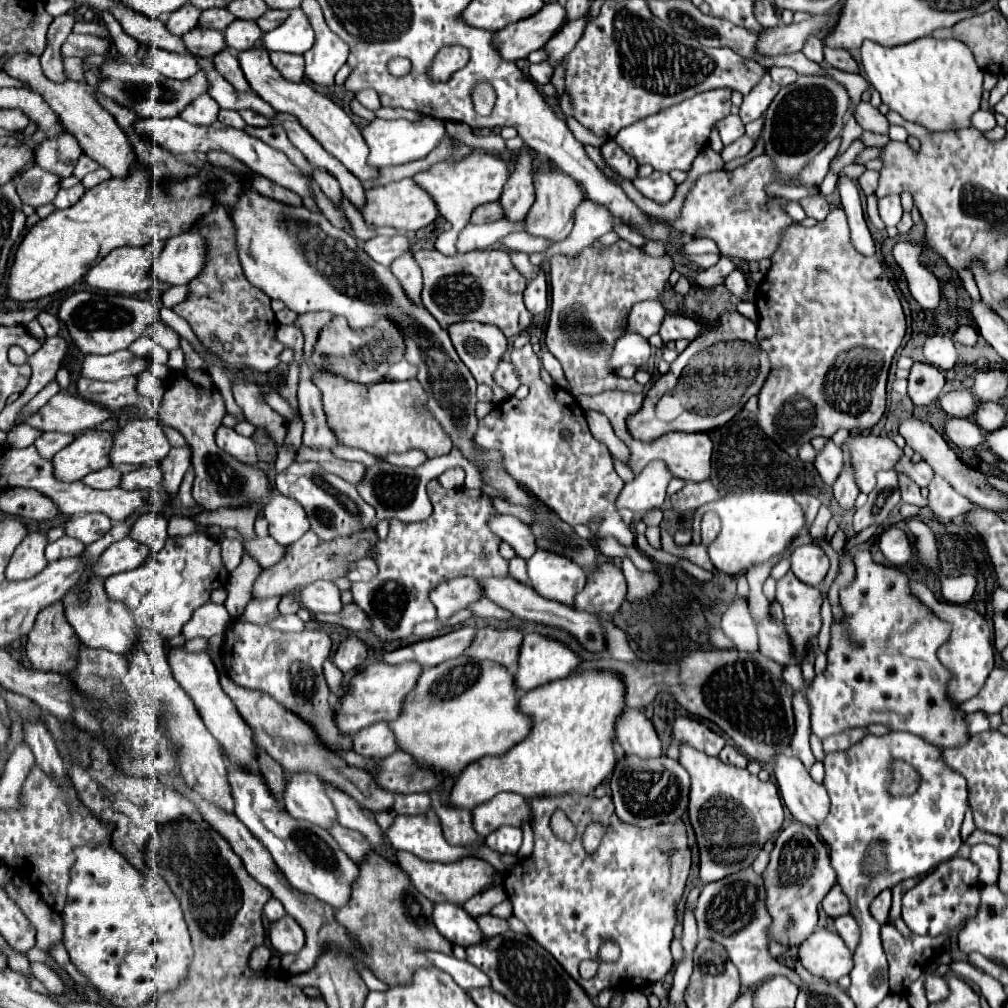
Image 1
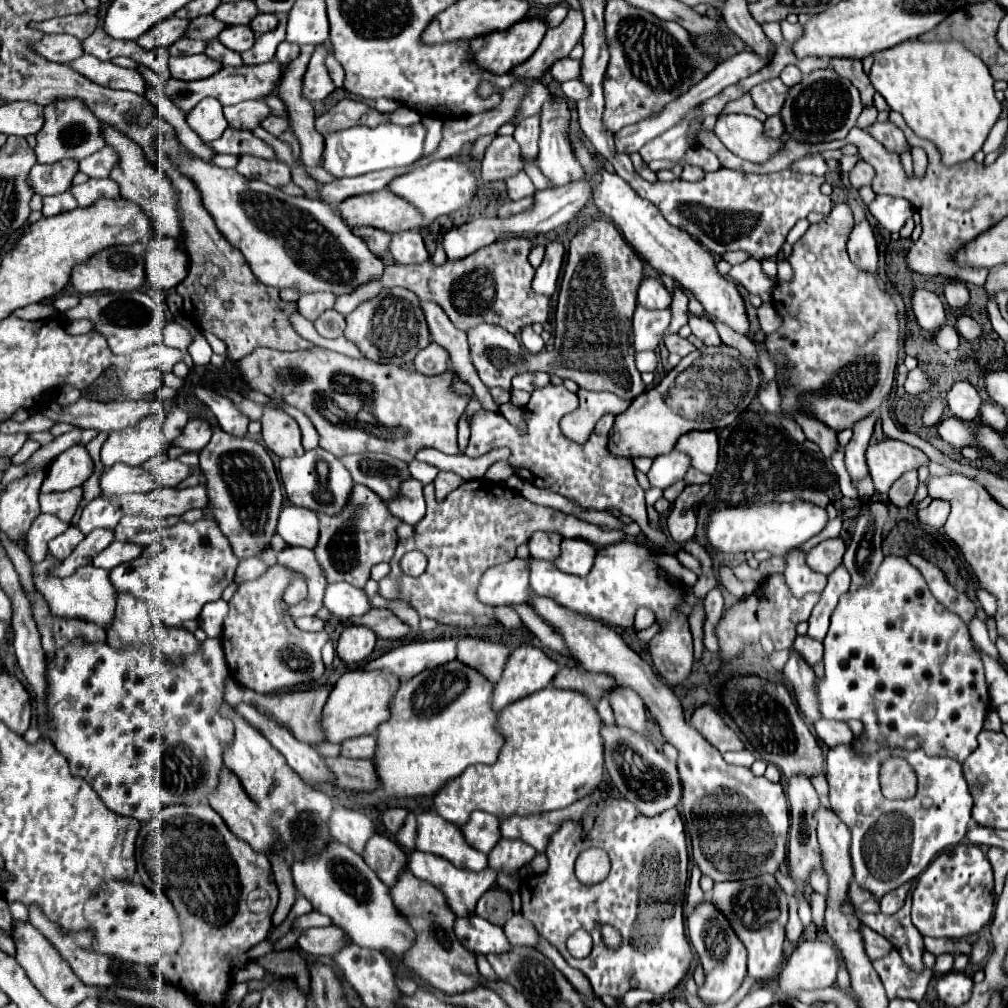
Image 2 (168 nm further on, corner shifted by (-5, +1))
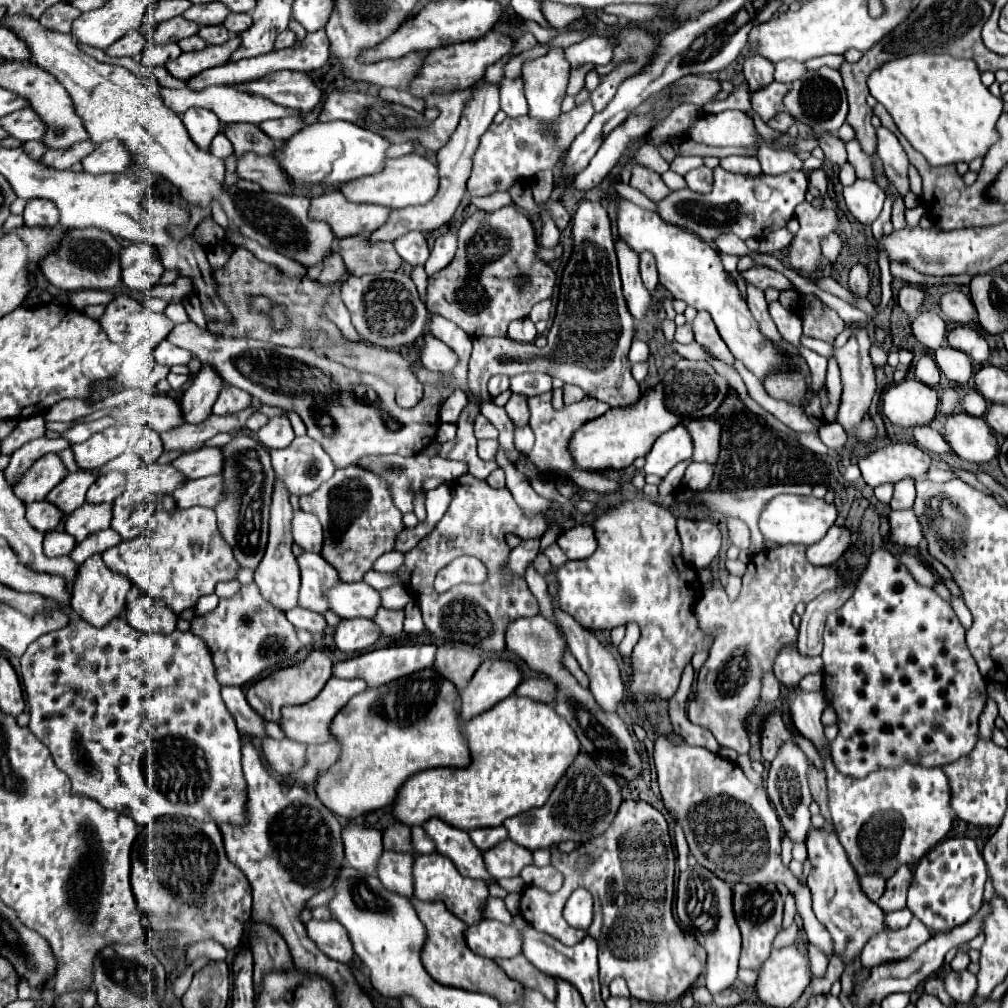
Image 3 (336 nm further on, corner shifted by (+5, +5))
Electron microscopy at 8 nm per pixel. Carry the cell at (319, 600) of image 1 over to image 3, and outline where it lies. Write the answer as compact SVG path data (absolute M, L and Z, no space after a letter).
M340 583L328 593L328 599L342 619L372 619L382 605L380 593L366 583Z

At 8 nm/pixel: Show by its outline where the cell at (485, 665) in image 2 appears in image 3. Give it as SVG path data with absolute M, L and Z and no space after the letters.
M442 645L436 651L434 669L438 675L448 679L458 691L462 691L466 687L466 683L470 681L470 675L474 675L474 671L478 669L480 663L482 663L480 653L470 647L454 649L454 647Z

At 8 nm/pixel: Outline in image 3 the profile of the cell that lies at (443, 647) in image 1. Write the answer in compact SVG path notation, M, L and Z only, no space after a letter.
M402 645L402 647L386 647L386 649L376 649L346 661L340 661L332 667L332 675L338 679L364 679L368 687L380 687L384 683L390 683L394 679L406 677L414 671L422 671L434 663L434 653L436 645Z

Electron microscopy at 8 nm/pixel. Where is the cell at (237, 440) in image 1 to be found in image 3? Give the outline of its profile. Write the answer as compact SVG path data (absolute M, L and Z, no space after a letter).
M224 387L212 407L212 413L216 415L226 415L226 413L234 413L240 411L240 407L246 407L252 403L252 395L236 389L236 387Z

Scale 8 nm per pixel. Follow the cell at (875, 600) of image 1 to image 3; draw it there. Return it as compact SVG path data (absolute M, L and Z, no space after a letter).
M882 547L870 555L864 575L858 579L858 587L854 589L852 597L838 611L832 611L828 615L826 629L824 629L824 651L820 657L824 659L824 695L828 699L828 705L832 705L838 715L838 734L830 743L831 757L834 765L838 767L838 771L842 771L844 775L862 779L872 771L896 769L906 761L922 765L922 767L942 767L946 763L960 759L962 755L968 755L976 747L978 717L986 707L988 691L986 691L986 681L982 679L982 675L978 671L978 665L974 663L974 657L970 655L970 651L966 647L964 627L960 625L952 607L930 587L916 583L912 573L888 549Z

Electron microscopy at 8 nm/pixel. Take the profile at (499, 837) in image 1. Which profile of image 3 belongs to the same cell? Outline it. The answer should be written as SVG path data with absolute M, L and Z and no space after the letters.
M506 839L484 853L486 869L496 877L518 877L526 865L532 865L532 851Z

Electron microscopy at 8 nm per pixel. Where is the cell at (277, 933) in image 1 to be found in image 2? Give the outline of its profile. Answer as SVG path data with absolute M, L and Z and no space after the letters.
M312 927L304 929L296 941L296 945L314 957L332 957L338 947L346 943L344 933L338 927Z

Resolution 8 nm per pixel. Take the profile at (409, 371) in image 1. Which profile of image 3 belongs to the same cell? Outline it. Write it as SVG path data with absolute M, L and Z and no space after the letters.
M426 337L424 339L424 349L422 349L422 363L428 371L440 371L440 373L450 373L456 363L458 357L454 355L454 351L442 343L440 339L434 337Z

